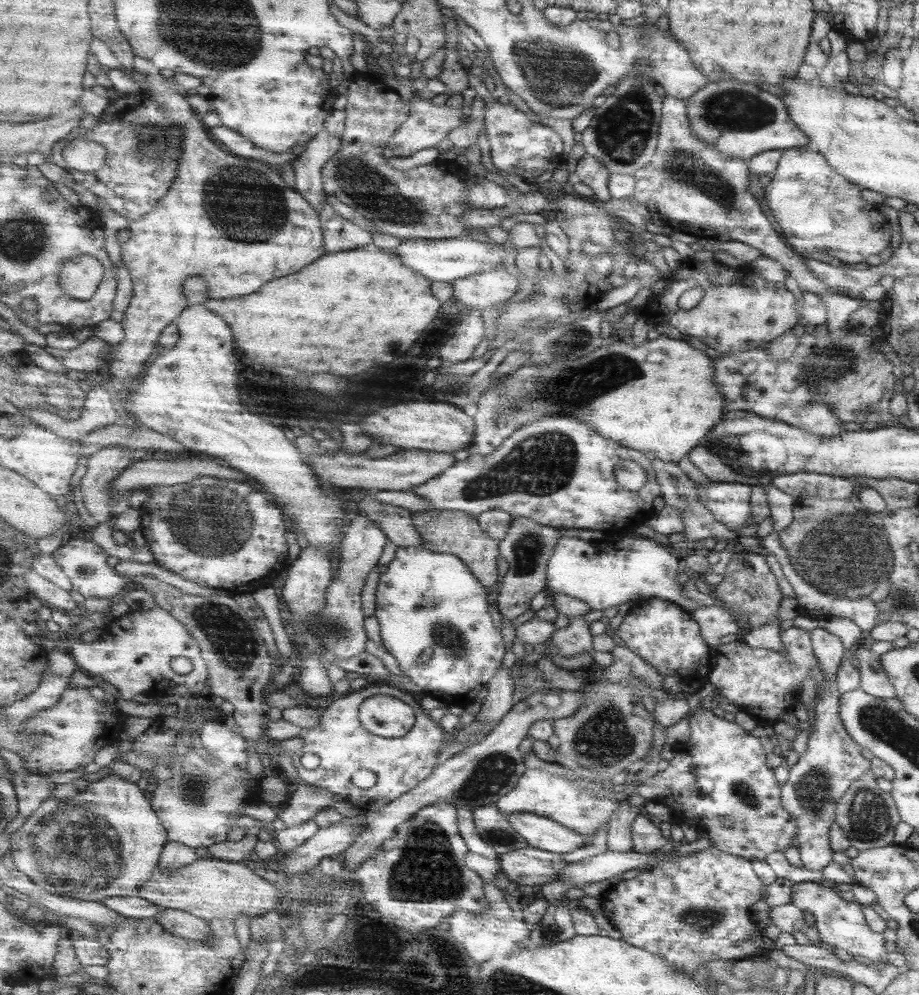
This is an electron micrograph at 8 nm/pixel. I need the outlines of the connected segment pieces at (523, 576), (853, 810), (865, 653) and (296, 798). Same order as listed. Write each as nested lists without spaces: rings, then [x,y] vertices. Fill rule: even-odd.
[[[515,518],[509,534],[505,540],[501,540],[501,556],[503,560],[511,566],[507,576],[501,582],[501,590],[495,602],[495,614],[499,614],[505,620],[513,620],[517,616],[523,616],[529,612],[529,604],[535,594],[545,592],[545,582],[547,582],[547,564],[561,540],[561,534],[555,528],[541,526],[535,520],[529,518]]]
[[[869,770],[861,778],[857,778],[847,788],[843,798],[837,802],[837,810],[835,810],[835,824],[843,830],[845,838],[849,838],[851,846],[857,848],[859,852],[869,850],[869,848],[889,846],[893,838],[893,830],[899,824],[899,814],[897,814],[891,794],[883,794],[877,788],[875,776],[877,776],[875,770]]]
[[[857,648],[855,654],[847,656],[857,672],[859,672],[859,690],[865,694],[871,694],[875,698],[895,698],[895,690],[891,688],[883,668],[881,668],[881,658],[871,650],[871,648]]]
[[[295,786],[287,804],[279,812],[279,820],[285,824],[285,828],[295,828],[313,820],[315,814],[323,808],[333,808],[341,802],[347,800],[329,790],[321,790],[315,786]]]

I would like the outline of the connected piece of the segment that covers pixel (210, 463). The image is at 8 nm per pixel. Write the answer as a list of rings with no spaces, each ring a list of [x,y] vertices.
[[[139,456],[123,474],[117,474],[119,478],[115,478],[113,482],[113,490],[111,490],[111,496],[131,496],[133,492],[141,490],[141,488],[155,488],[155,486],[181,486],[181,484],[187,484],[187,482],[193,482],[197,478],[207,478],[207,476],[217,476],[217,478],[229,478],[227,482],[239,482],[239,484],[247,484],[247,486],[259,486],[259,490],[263,488],[255,478],[251,478],[249,474],[243,474],[241,470],[229,466],[227,462],[221,462],[221,460],[201,460],[201,458],[181,458],[181,460],[157,460],[157,458],[149,458],[145,460],[147,456]]]

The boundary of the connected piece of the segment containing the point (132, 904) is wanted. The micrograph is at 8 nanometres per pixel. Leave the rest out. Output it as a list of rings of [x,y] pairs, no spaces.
[[[111,896],[111,898],[103,898],[99,900],[103,906],[107,906],[109,910],[115,910],[117,914],[121,914],[123,918],[147,918],[153,920],[155,916],[161,914],[161,906],[139,898],[139,896]]]

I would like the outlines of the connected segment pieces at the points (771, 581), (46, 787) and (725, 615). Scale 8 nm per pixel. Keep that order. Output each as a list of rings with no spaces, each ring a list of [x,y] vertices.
[[[737,552],[733,554],[733,558],[729,560],[727,568],[723,570],[723,584],[715,590],[717,596],[721,596],[723,602],[731,604],[731,608],[743,610],[749,626],[755,630],[767,622],[771,622],[777,614],[777,604],[781,600],[781,592],[777,588],[777,582],[771,574],[771,570],[767,568],[763,556],[757,554],[747,554],[747,552]]]
[[[29,772],[27,780],[21,780],[15,776],[13,784],[17,786],[17,794],[19,794],[19,816],[7,828],[7,832],[11,832],[11,834],[17,832],[21,826],[25,826],[25,822],[43,806],[43,802],[49,800],[53,786],[55,786],[47,778],[41,778],[31,772]]]
[[[707,606],[695,612],[695,620],[703,626],[703,638],[707,638],[711,648],[721,646],[721,638],[727,634],[735,634],[739,630],[737,620],[731,616],[727,608]]]

